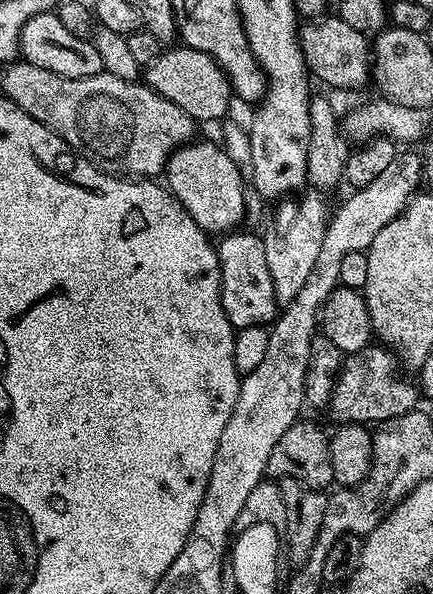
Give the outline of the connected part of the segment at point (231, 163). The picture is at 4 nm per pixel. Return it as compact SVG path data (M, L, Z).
M199 139L193 140L191 143L185 143L180 146L179 149L175 149L168 156L168 164L166 166L166 178L168 177L168 181L166 180L166 188L172 196L177 197L178 200L182 203L182 207L191 217L194 219L194 223L198 223L198 227L202 227L205 231L212 235L220 235L225 231L232 231L237 228L236 225L240 220L244 217L244 185L246 189L246 181L240 178L240 169L238 166L237 158L231 157L230 155L226 155L226 151L219 145L211 145L208 141L199 141Z

